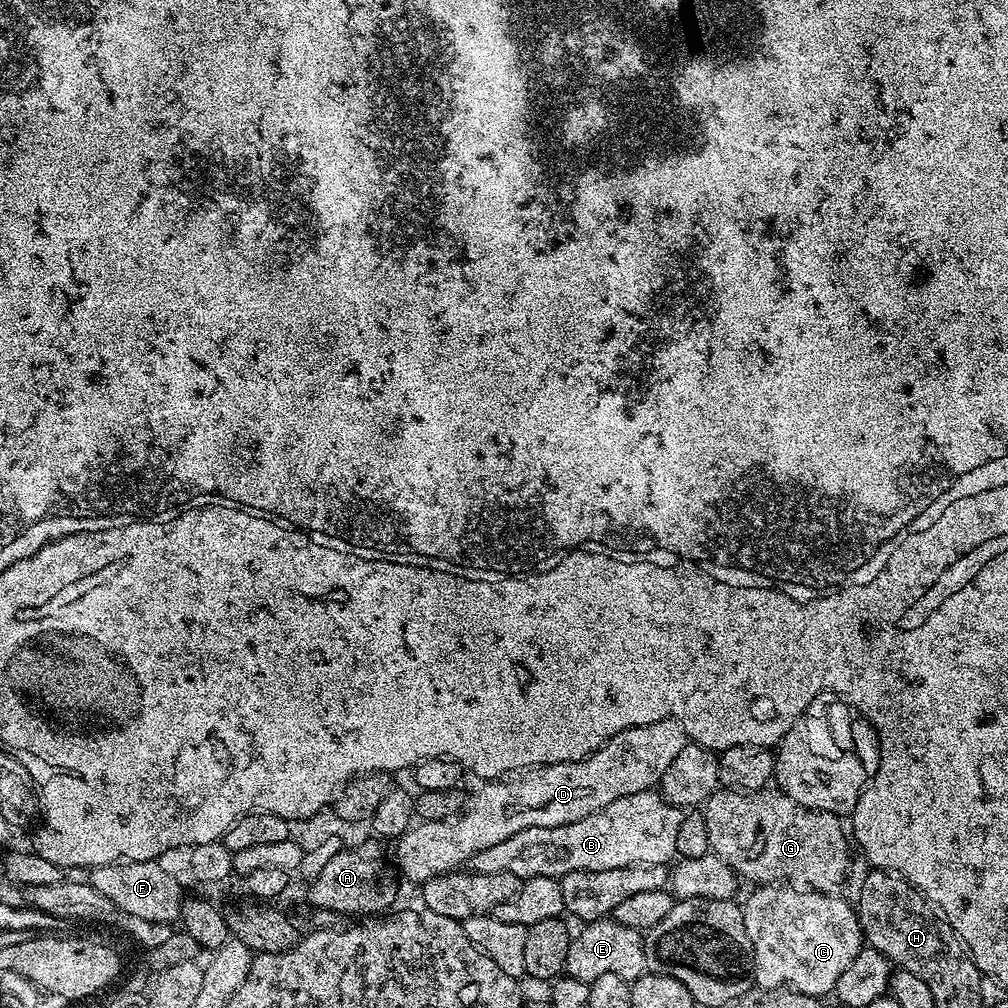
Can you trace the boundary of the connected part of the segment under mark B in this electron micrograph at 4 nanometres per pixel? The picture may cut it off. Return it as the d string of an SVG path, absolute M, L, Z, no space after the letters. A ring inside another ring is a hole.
M649 790L638 794L626 794L626 798L618 798L610 802L610 806L591 812L586 818L578 818L578 822L522 830L498 842L498 846L490 846L472 857L470 868L473 872L488 874L509 872L520 877L521 881L526 881L535 876L559 878L578 870L618 870L618 866L631 864L668 864L676 856L678 826L682 826L683 817L684 812L674 807L669 800L665 800L659 791Z

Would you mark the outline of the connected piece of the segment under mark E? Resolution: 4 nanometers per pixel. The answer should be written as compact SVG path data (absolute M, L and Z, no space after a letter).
M611 917L585 923L583 928L573 937L570 950L567 951L565 973L578 978L584 983L592 983L600 974L618 974L629 982L645 975L646 954L644 953L645 937L638 929L619 924Z

